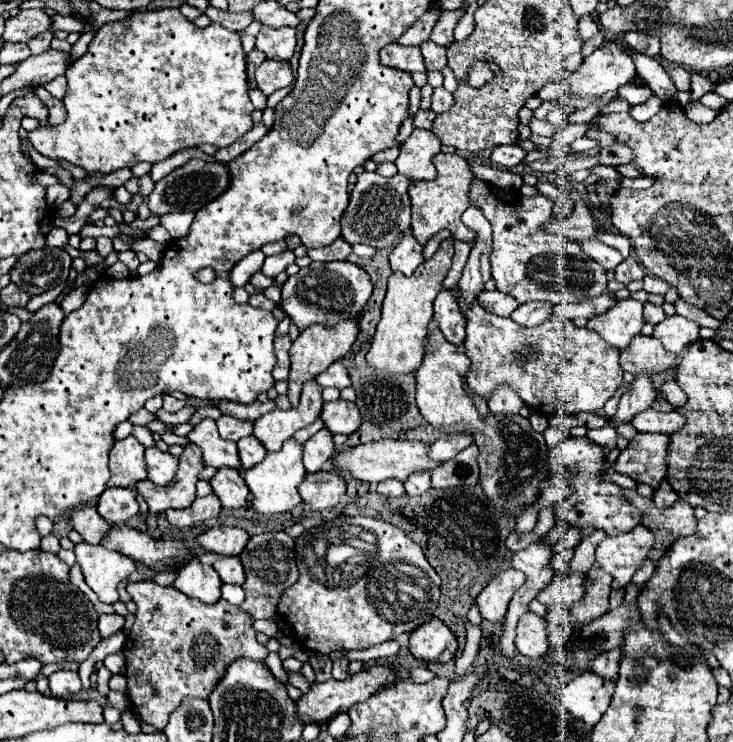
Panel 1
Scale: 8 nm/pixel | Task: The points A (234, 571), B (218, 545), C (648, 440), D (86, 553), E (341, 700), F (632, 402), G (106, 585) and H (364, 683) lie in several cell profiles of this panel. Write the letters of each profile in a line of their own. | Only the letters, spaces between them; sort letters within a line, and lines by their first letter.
A
B
C
D G
E H
F

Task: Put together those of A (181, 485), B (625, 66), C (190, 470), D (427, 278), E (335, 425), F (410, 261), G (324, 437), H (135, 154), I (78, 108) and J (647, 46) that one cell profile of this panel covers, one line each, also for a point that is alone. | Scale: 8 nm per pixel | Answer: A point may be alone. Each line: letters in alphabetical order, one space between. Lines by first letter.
A C
B
D
E
F
G
H I
J

